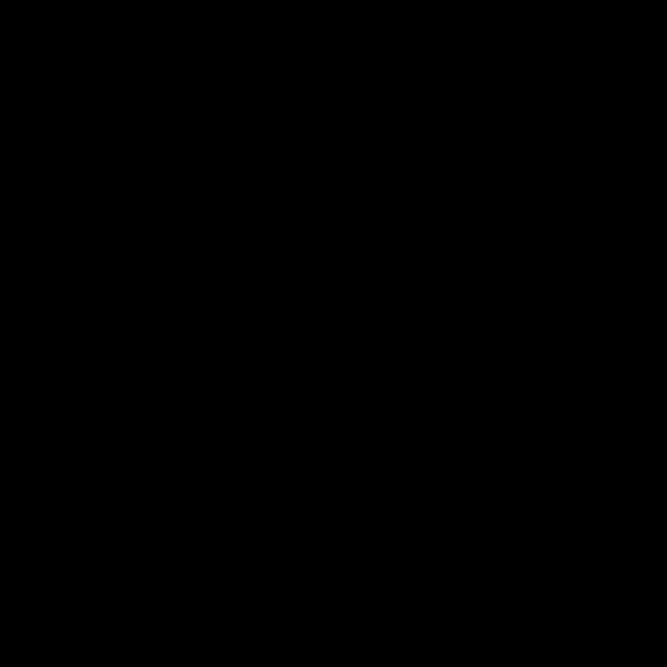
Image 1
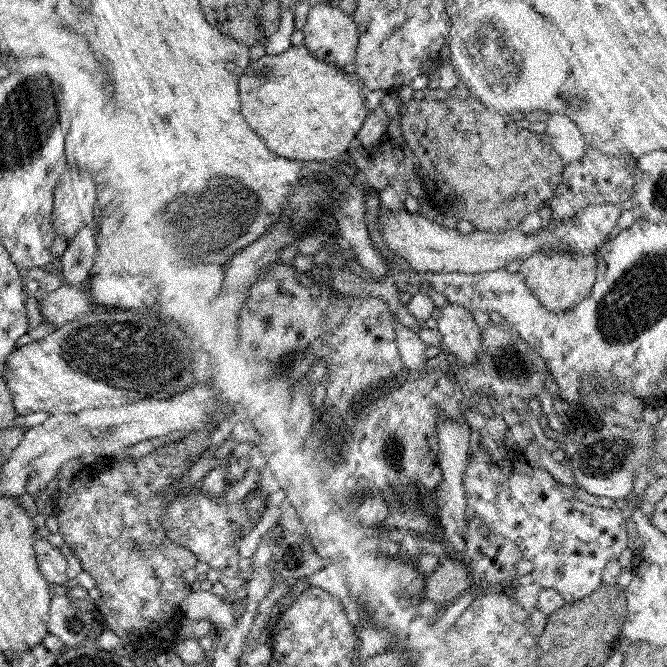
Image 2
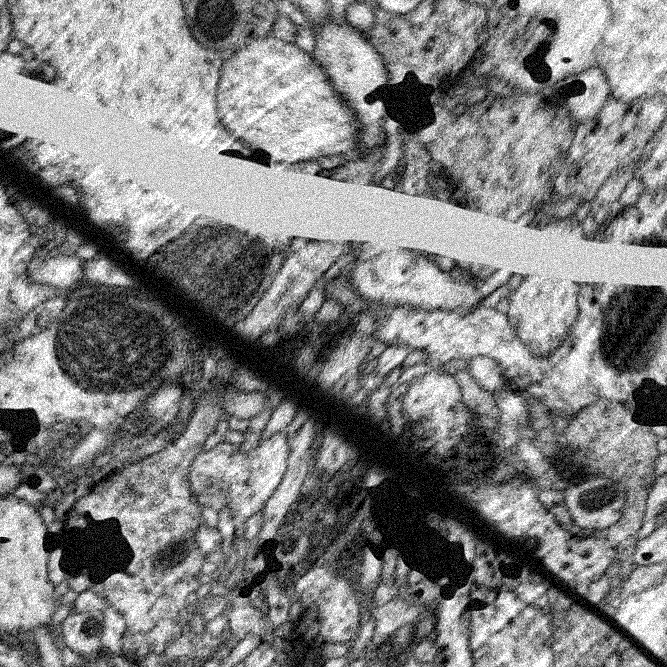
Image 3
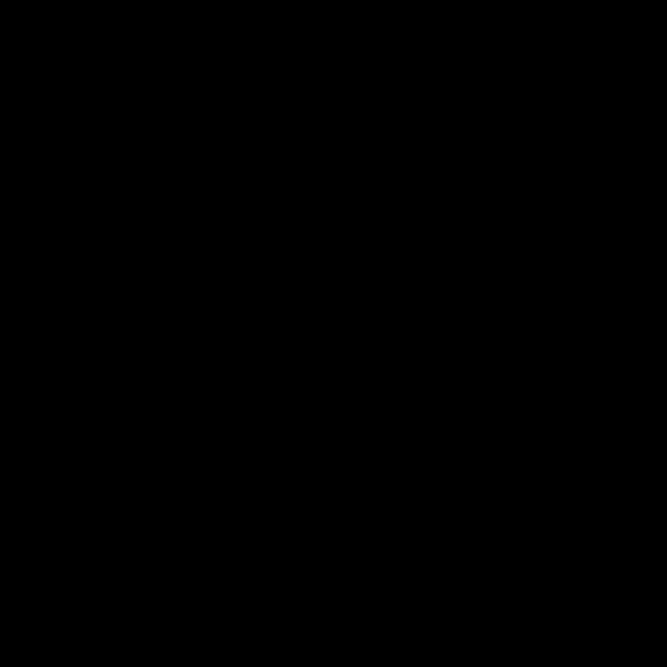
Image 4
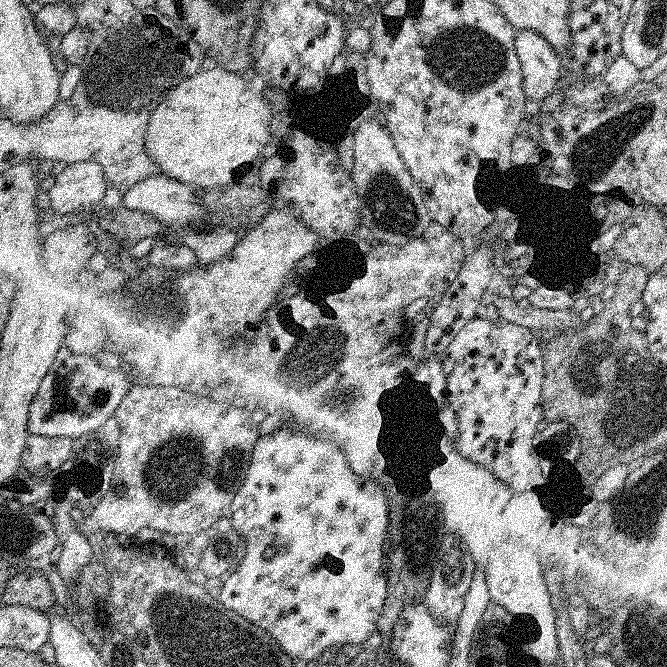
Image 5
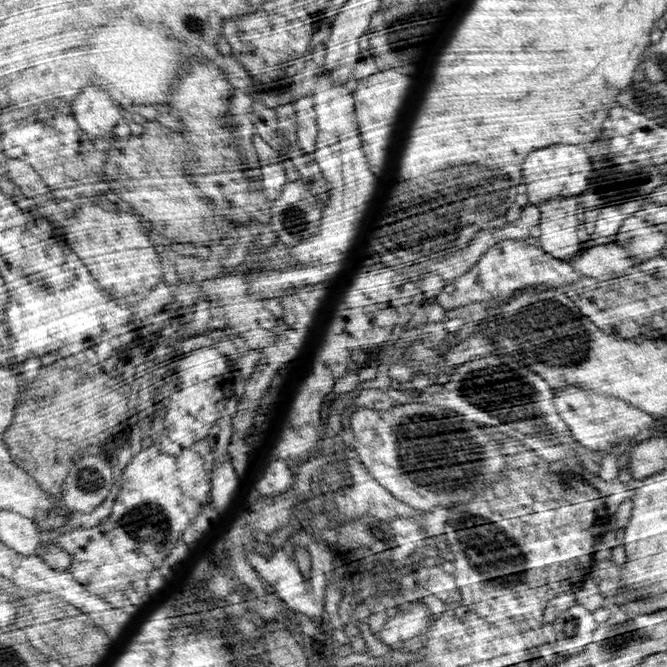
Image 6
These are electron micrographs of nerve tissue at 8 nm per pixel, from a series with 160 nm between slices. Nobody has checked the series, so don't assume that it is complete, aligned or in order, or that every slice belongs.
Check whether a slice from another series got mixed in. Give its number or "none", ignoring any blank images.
none

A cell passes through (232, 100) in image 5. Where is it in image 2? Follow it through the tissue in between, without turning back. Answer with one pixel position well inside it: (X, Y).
(306, 112)

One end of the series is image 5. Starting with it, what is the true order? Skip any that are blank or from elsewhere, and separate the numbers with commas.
5, 6, 3, 2

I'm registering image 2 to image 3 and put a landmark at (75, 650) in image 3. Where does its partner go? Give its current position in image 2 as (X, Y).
(70, 650)

